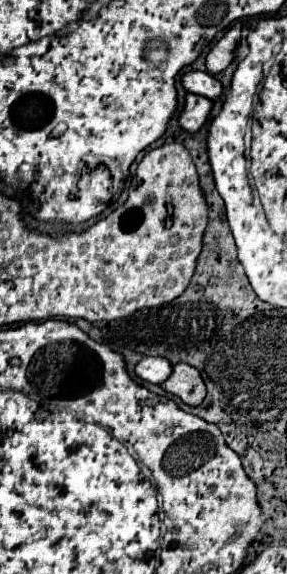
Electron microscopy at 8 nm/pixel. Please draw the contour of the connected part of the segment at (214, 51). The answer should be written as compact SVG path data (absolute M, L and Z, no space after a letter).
M235 22L225 34L223 38L209 50L207 58L205 58L205 66L209 72L217 74L221 70L225 70L229 66L229 62L235 58L235 50L241 38L241 24Z

